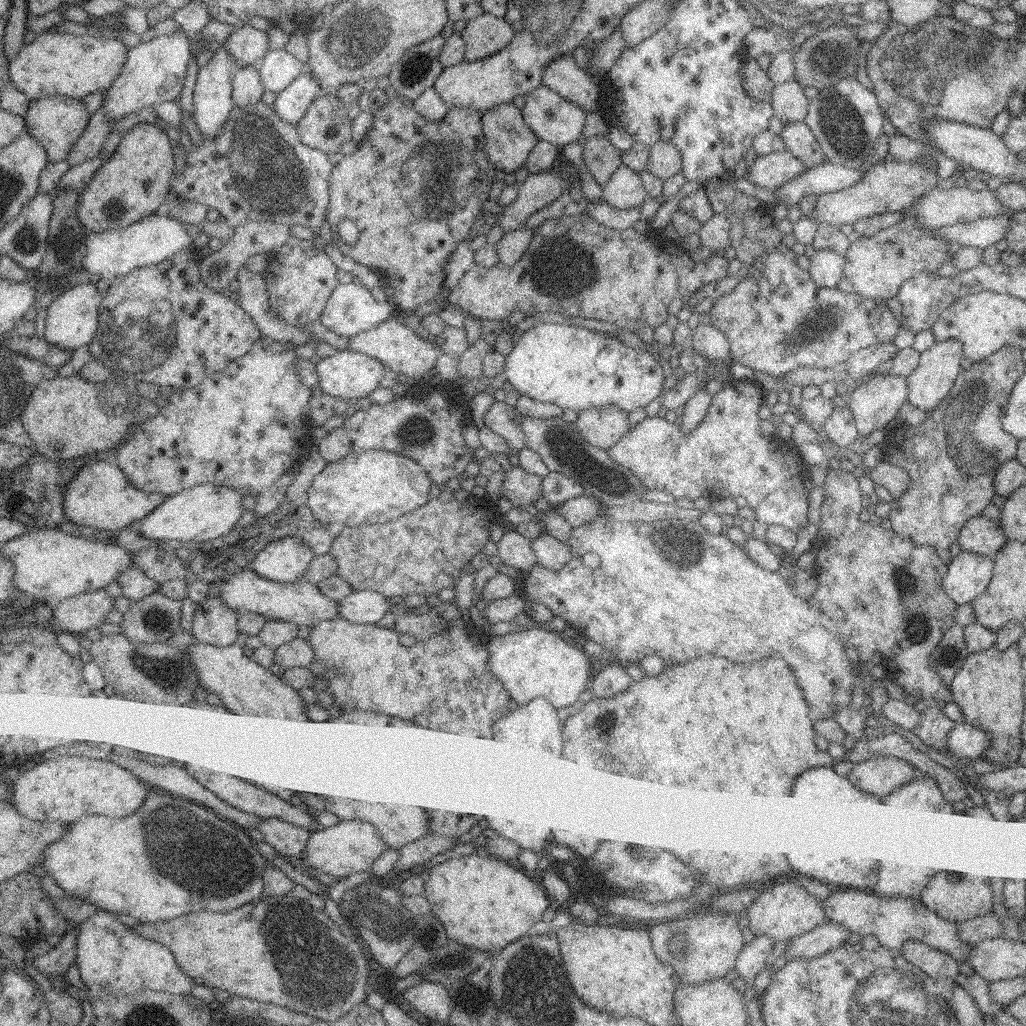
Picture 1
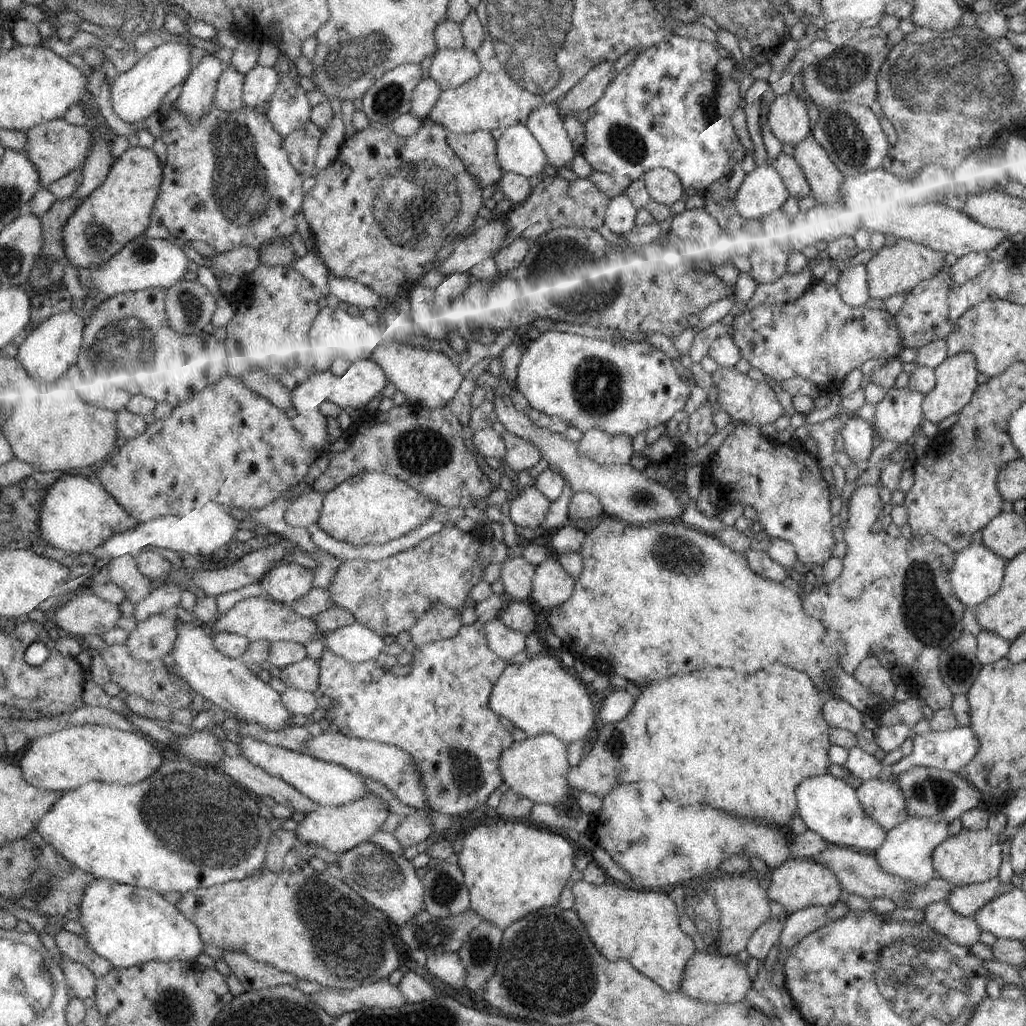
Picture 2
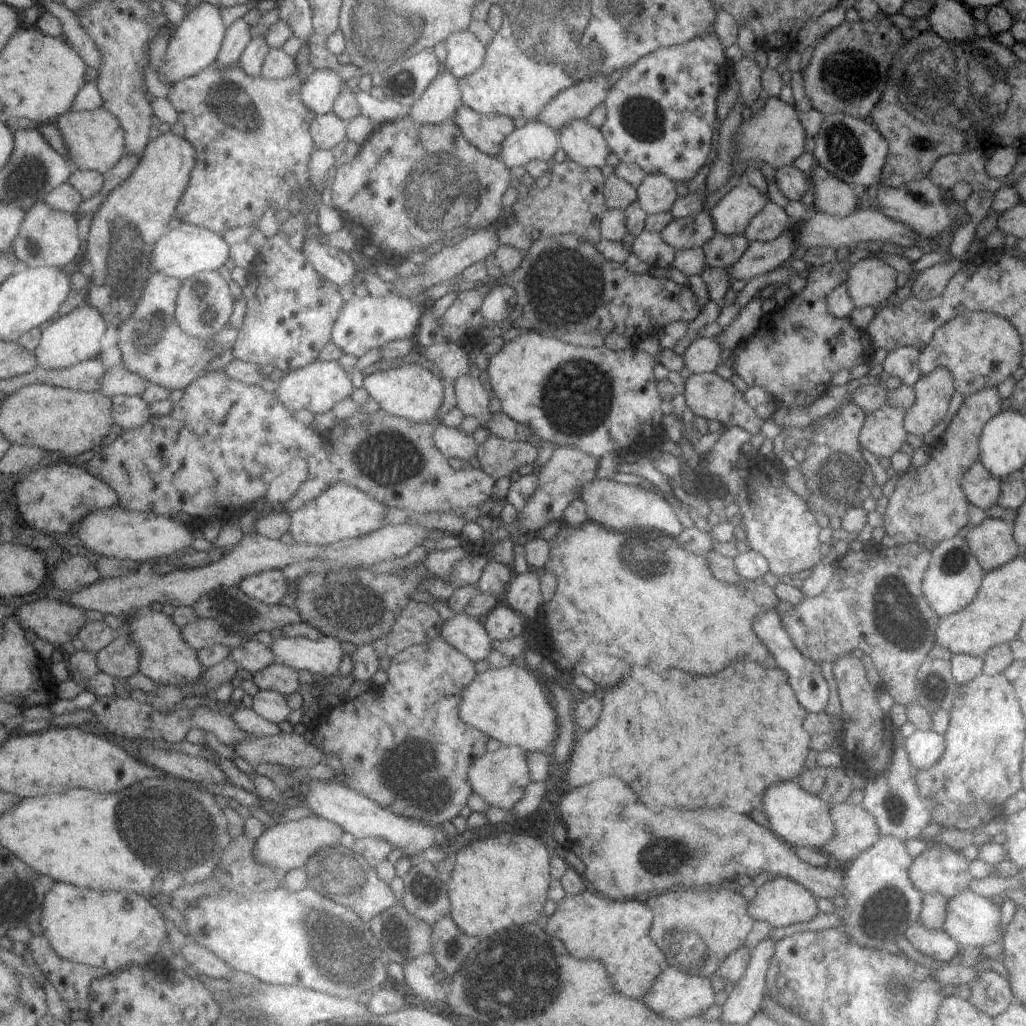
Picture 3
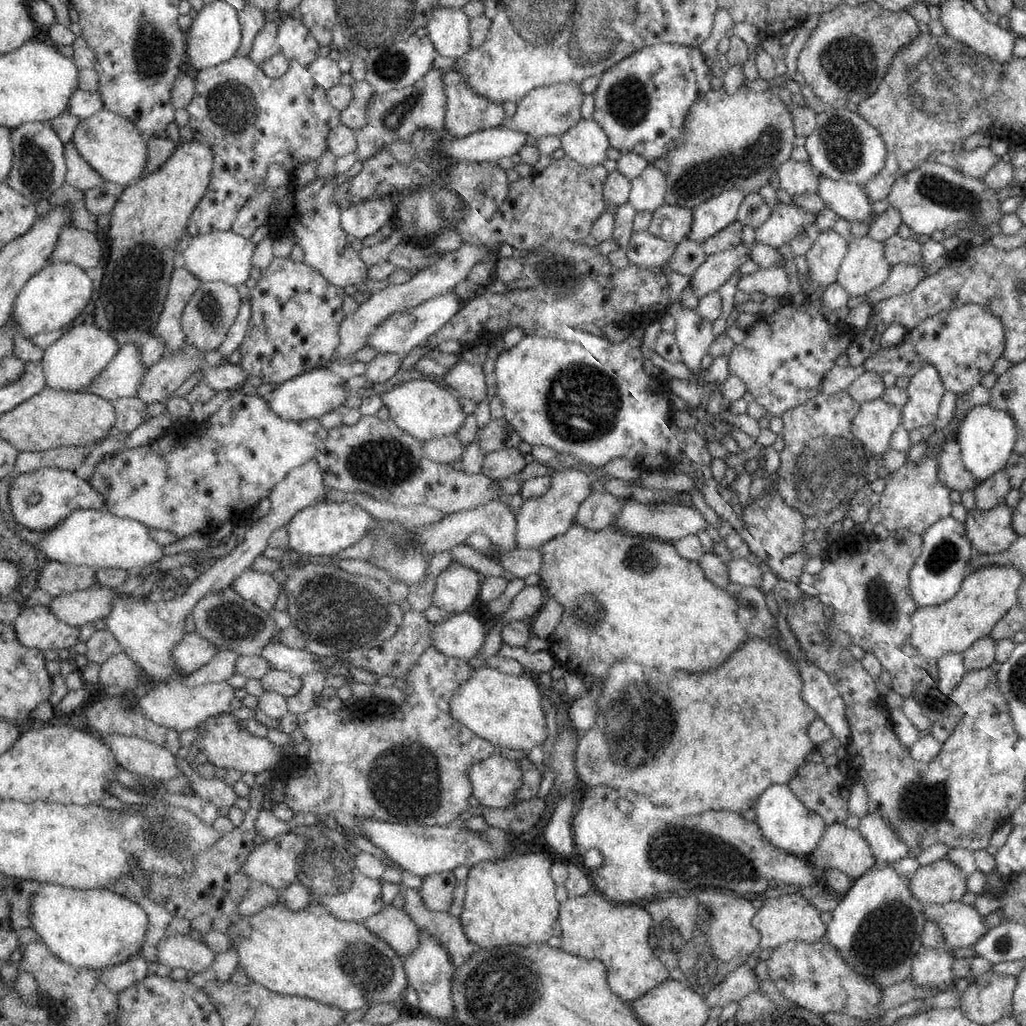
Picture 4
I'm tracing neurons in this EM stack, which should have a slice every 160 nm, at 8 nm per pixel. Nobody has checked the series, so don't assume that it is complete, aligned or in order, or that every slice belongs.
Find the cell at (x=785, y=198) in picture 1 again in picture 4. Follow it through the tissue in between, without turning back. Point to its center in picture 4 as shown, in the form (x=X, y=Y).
(x=933, y=198)

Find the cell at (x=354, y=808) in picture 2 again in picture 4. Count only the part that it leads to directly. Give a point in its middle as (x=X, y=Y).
(x=275, y=862)

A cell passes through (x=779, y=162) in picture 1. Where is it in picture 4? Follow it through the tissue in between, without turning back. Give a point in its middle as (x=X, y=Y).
(x=709, y=218)

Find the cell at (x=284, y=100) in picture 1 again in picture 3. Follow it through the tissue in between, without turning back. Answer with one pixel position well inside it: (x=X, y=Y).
(x=322, y=90)

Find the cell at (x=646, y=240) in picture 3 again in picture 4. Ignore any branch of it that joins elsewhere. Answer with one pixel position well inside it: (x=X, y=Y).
(x=644, y=249)

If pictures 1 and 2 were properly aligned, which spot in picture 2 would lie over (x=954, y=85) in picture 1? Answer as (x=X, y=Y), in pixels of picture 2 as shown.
(x=957, y=92)

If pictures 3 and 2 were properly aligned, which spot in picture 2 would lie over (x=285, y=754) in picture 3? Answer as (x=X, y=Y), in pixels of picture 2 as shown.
(x=304, y=744)

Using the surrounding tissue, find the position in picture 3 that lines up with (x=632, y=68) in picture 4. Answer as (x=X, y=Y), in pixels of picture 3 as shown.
(x=641, y=77)

